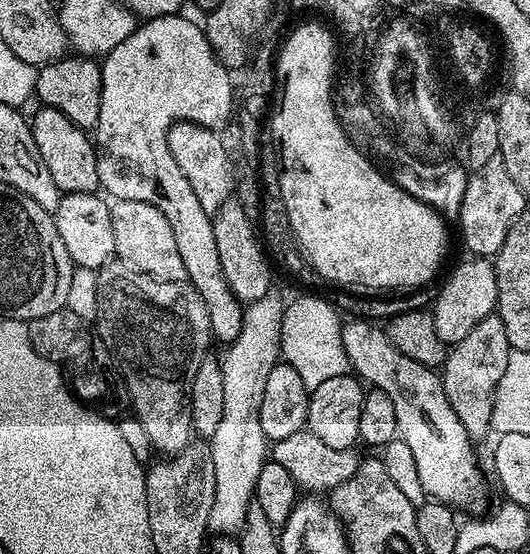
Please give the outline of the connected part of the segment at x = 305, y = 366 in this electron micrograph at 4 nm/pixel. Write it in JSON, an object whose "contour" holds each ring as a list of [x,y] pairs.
{"contour":[[[297,298],[291,301],[285,307],[285,315],[281,321],[281,345],[279,354],[284,361],[291,364],[291,368],[295,368],[295,372],[299,372],[299,376],[303,379],[303,384],[307,387],[318,386],[323,384],[323,380],[331,380],[333,376],[350,373],[351,367],[349,357],[345,351],[343,344],[343,336],[341,335],[341,327],[343,318],[333,311],[333,306],[329,302],[324,302],[321,298]]]}

